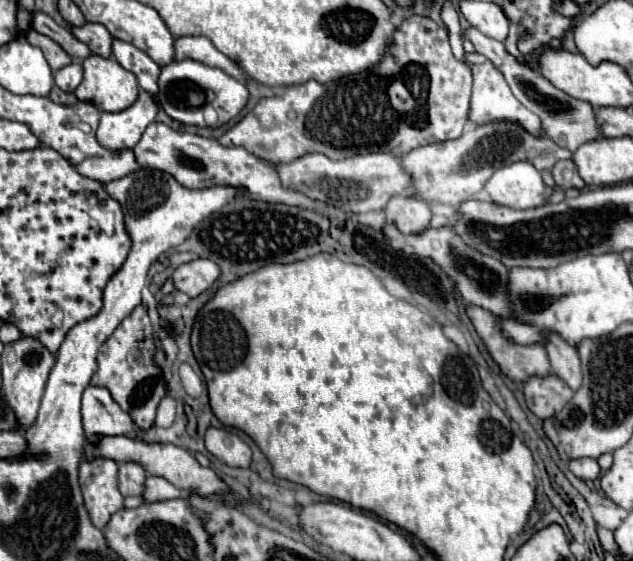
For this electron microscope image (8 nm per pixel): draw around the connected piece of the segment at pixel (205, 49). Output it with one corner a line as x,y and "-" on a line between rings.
187,35
187,37
175,37
173,41
173,61
183,61
183,59
195,59
201,61
205,65
211,67
221,67
223,71
229,71
229,75
233,75
235,79
241,79
243,83
249,79
239,67
237,63
233,63
229,57
225,57
221,51
215,49
215,45
205,39
205,37
197,37
197,35

